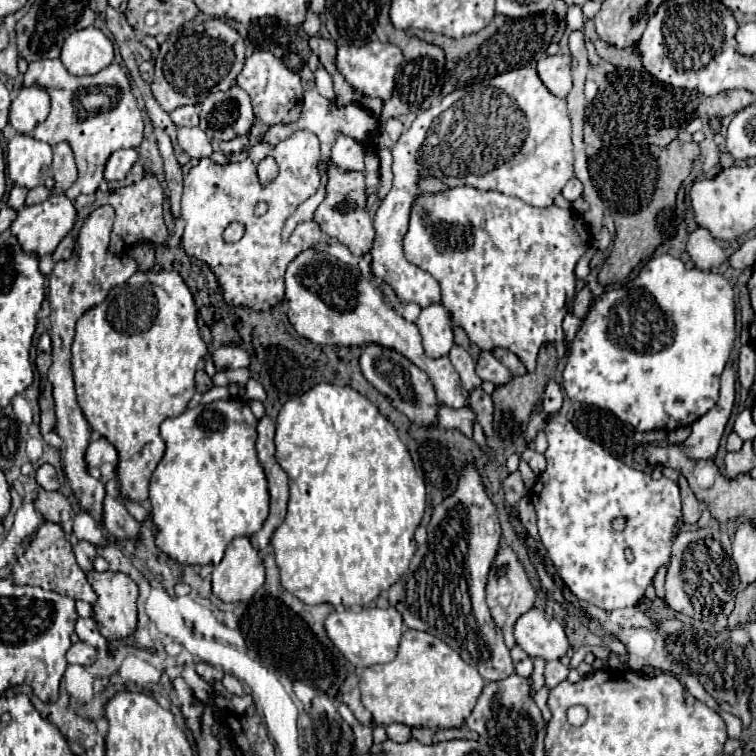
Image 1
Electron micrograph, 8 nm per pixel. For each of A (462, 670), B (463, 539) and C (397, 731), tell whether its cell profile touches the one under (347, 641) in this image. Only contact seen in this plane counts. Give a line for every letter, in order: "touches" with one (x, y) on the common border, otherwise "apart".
A: touches (387, 661)
B: touches (399, 612)
C: apart

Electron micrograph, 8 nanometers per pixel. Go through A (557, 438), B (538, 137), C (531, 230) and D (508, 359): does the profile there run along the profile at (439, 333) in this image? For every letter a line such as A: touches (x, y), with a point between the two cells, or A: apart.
A: apart
B: touches (431, 304)
C: touches (449, 312)
D: apart

